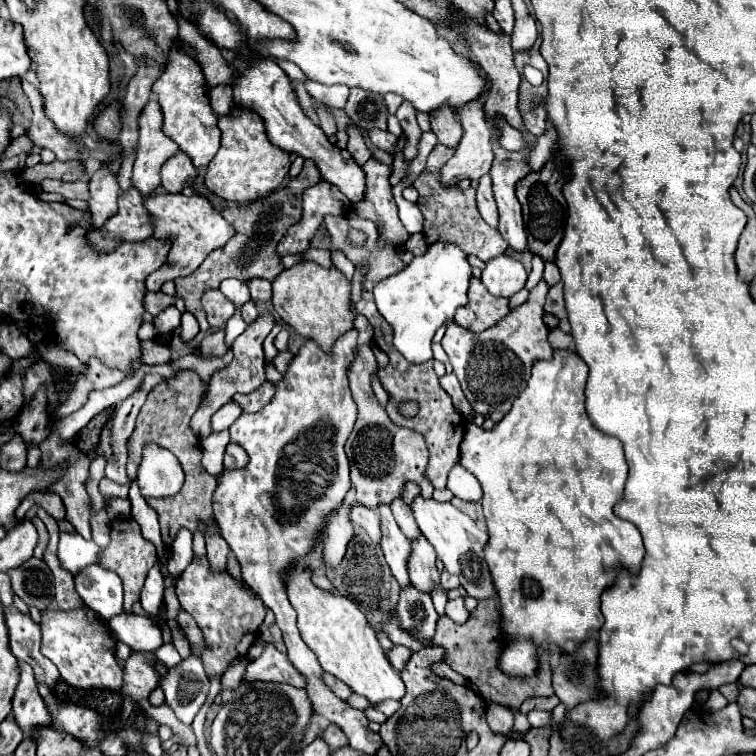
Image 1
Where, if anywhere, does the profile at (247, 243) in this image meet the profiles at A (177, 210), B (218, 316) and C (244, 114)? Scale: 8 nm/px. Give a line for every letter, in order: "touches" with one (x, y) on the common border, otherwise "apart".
A: touches (212, 249)
B: touches (203, 308)
C: touches (261, 200)

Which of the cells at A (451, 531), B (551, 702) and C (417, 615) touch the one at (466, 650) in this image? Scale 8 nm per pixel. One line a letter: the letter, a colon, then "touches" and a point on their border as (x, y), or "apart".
A: touches (487, 597)
B: touches (536, 696)
C: touches (410, 630)

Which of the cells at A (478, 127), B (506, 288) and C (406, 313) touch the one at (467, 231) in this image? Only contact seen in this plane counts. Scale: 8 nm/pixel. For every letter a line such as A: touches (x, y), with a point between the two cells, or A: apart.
A: touches (446, 184)
B: touches (494, 257)
C: touches (452, 244)

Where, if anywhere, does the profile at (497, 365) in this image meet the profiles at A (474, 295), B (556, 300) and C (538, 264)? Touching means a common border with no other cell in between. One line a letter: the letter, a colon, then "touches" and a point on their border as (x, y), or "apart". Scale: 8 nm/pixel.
A: touches (481, 330)
B: touches (545, 300)
C: touches (536, 285)

